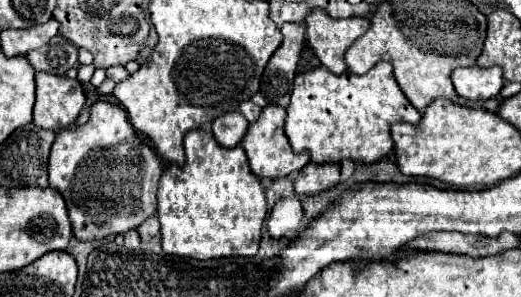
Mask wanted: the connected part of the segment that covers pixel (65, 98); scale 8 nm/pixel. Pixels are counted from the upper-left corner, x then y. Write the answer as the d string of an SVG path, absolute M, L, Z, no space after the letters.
M37 72L35 86L37 86L37 100L33 110L35 126L61 130L77 120L85 104L85 94L77 80Z

